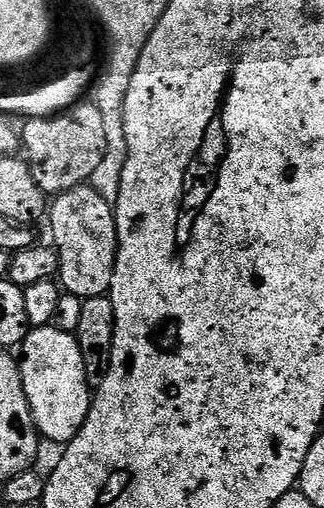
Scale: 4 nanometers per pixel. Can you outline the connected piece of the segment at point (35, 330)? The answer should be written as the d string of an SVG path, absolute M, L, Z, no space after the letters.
M54 324L30 328L24 345L19 349L19 364L38 434L47 440L72 441L83 427L91 404L91 386L76 336Z

